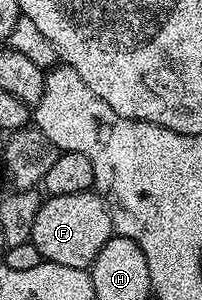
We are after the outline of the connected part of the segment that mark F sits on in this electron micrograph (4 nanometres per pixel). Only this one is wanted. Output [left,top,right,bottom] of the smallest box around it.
[30,190,114,271]

